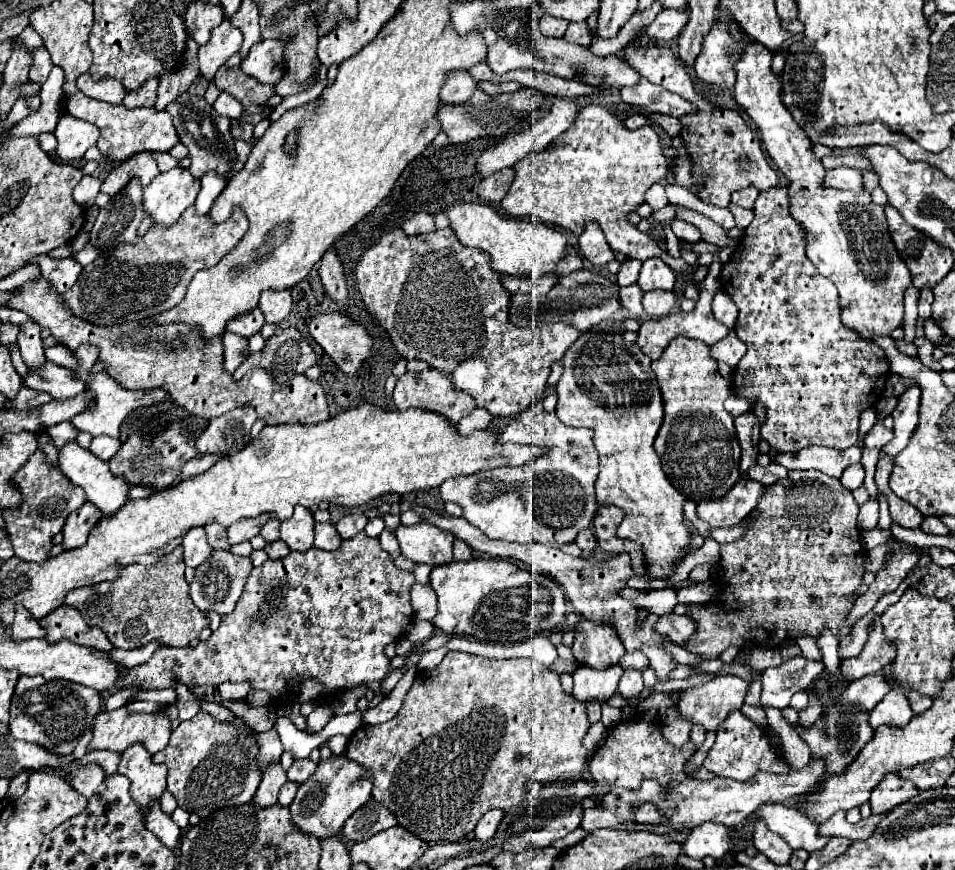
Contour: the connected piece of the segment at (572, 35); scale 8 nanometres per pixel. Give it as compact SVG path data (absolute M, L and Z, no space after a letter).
M583 21L583 23L569 23L563 39L571 41L571 43L577 43L577 45L583 45L583 47L589 47L593 35L591 35L591 29L589 29L587 21Z

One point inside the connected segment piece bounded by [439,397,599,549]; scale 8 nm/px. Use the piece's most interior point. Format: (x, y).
(551, 498)

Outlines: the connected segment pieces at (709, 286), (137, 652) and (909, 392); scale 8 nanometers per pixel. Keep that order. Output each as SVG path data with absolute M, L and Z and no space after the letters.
M715 253L715 263L709 267L709 273L707 273L707 277L705 277L705 281L703 281L701 297L699 297L697 305L695 305L695 311L691 311L691 313L683 313L683 311L681 311L681 313L673 313L673 315L667 315L667 317L663 317L663 319L645 321L645 323L641 325L639 337L637 337L637 345L643 349L643 353L651 355L651 359L657 361L657 359L661 357L661 349L665 349L665 347L669 345L669 341L675 339L677 335L687 335L687 337L699 339L699 341L703 341L703 343L707 343L707 345L715 345L717 341L721 341L723 337L729 335L731 329L725 327L723 323L719 323L719 321L713 317L713 313L711 313L711 301L713 301L715 293L721 289L721 285L719 285L719 275L721 275L721 265L719 265L719 255Z
M153 641L153 645L145 645L141 649L111 649L109 651L109 657L119 665L119 667L125 667L125 669L131 669L131 667L137 667L145 661L151 659L151 655L159 649L161 645L157 645L157 641Z
M917 381L911 383L909 389L905 389L903 395L897 397L897 407L893 411L893 431L895 431L895 439L891 443L887 443L881 453L895 457L897 453L901 453L905 449L905 445L909 443L917 421L919 421L919 401L921 401L921 387L917 385Z

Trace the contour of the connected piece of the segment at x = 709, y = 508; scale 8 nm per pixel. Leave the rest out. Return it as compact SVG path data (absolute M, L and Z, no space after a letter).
M737 481L721 501L701 501L697 507L697 515L701 521L711 527L733 527L739 525L757 505L763 495L763 485L757 481Z

